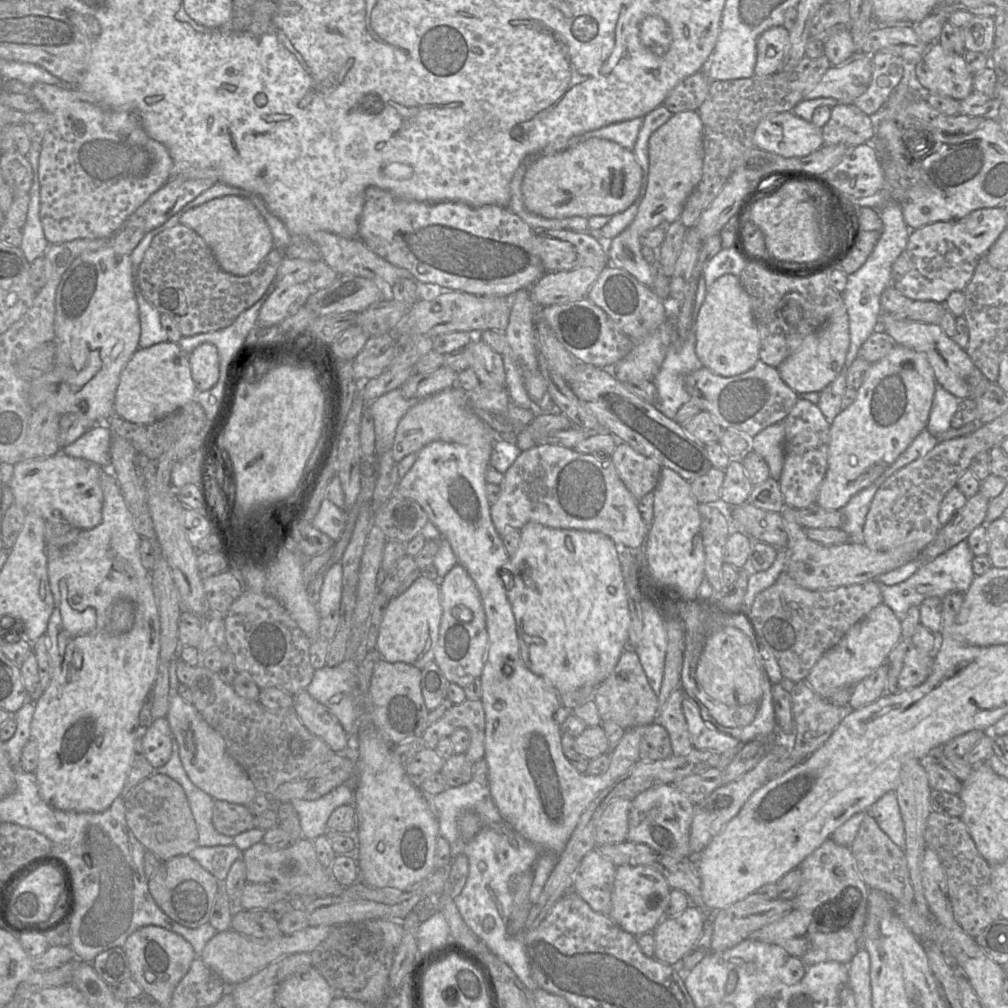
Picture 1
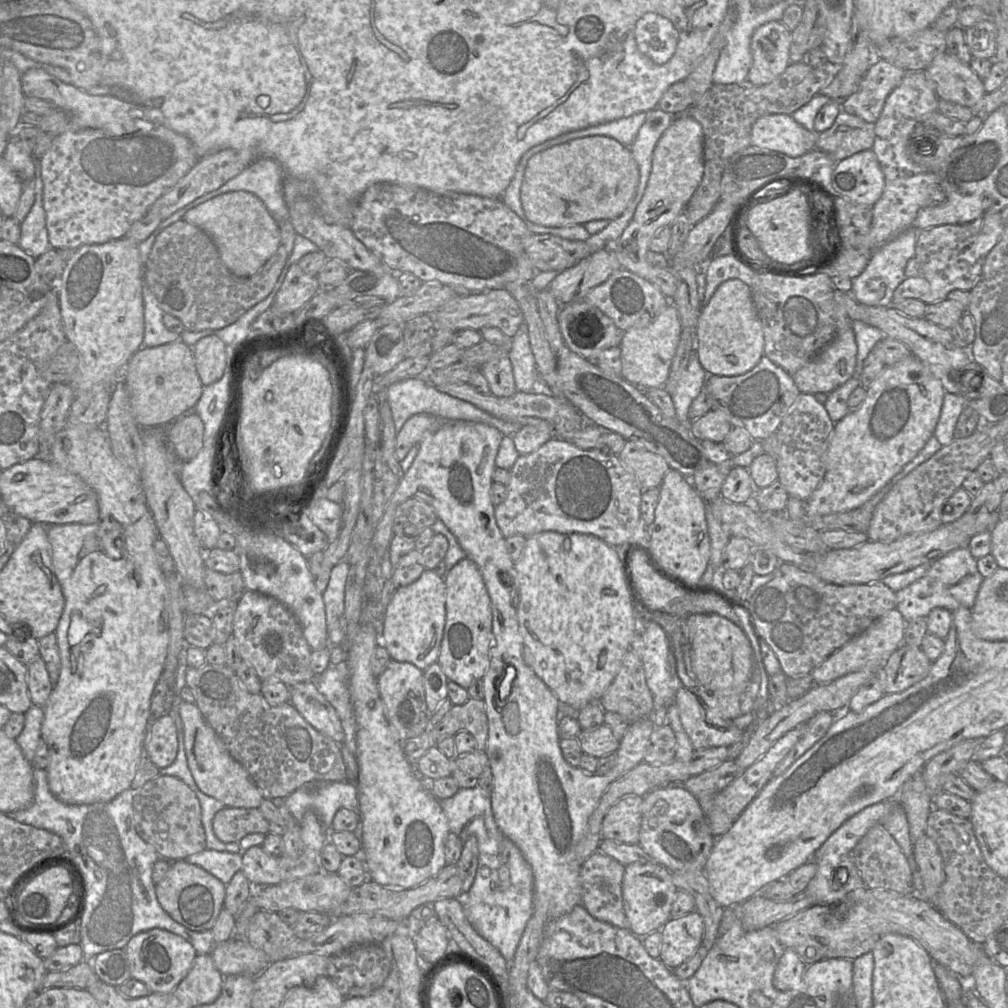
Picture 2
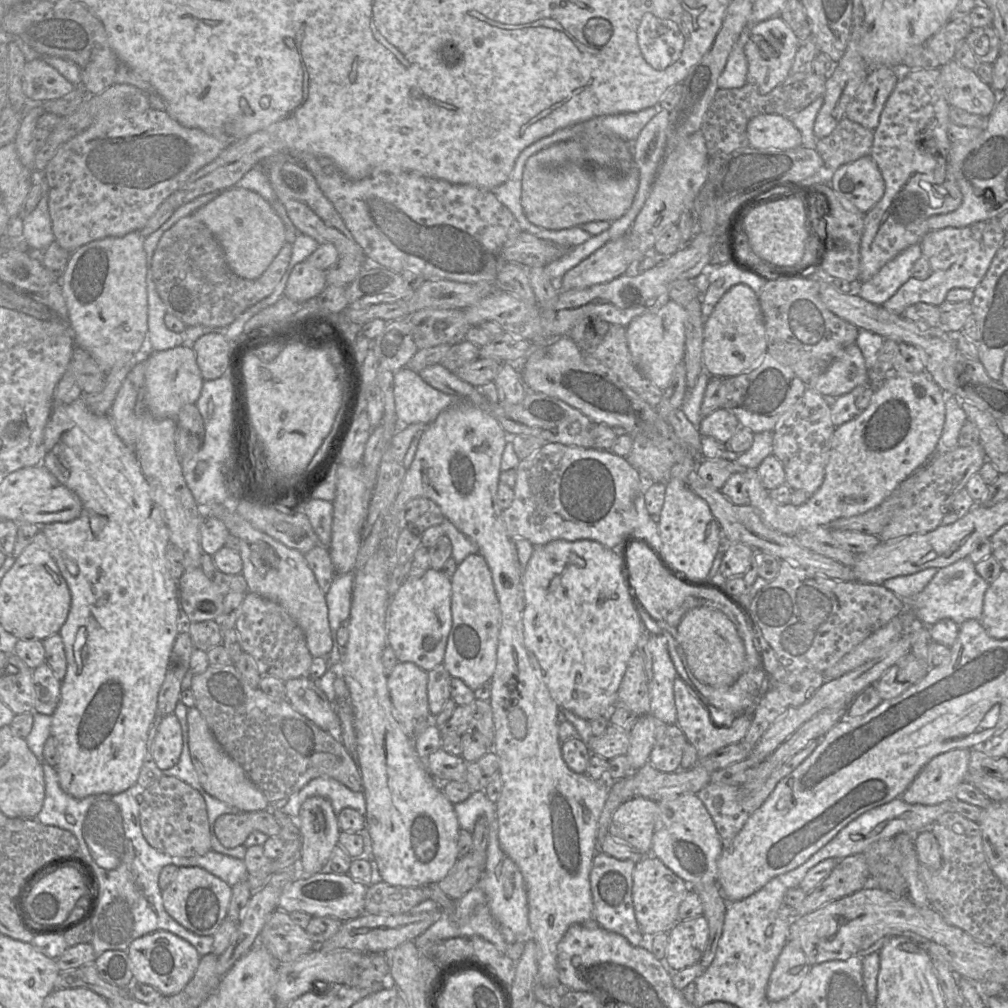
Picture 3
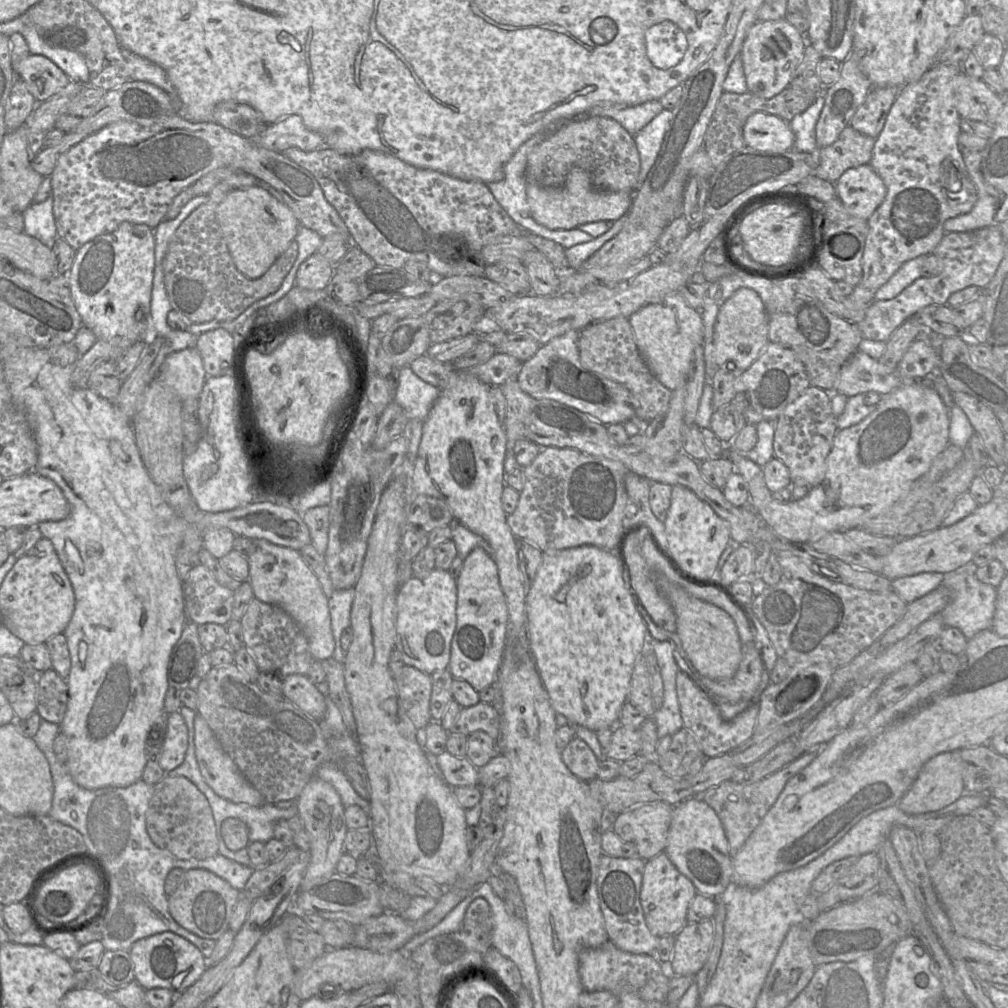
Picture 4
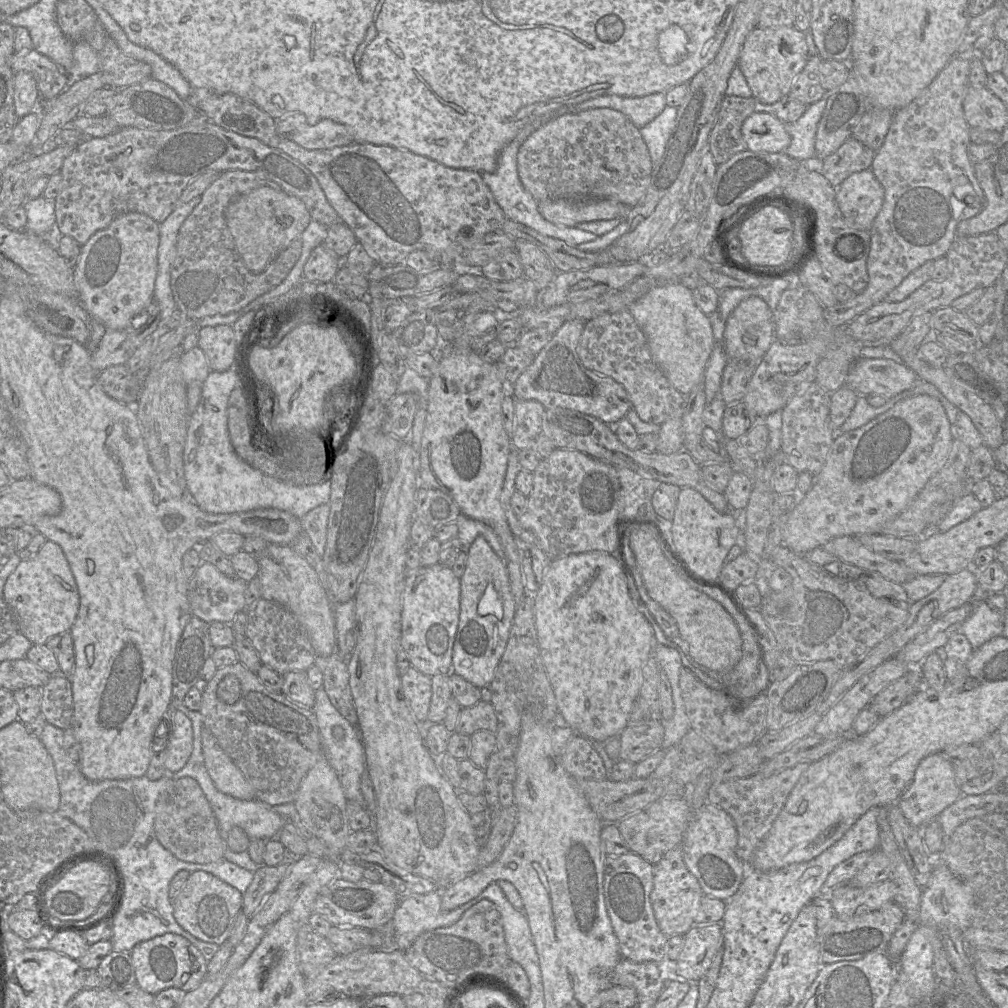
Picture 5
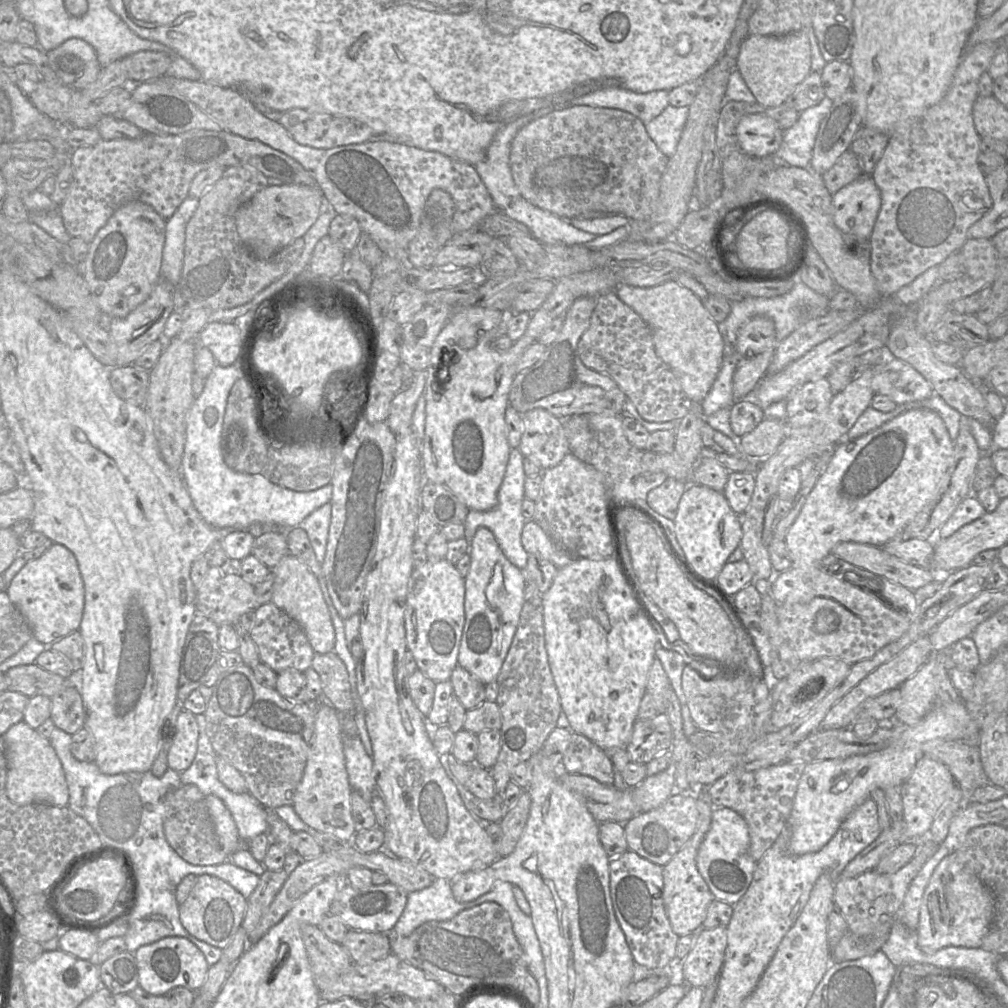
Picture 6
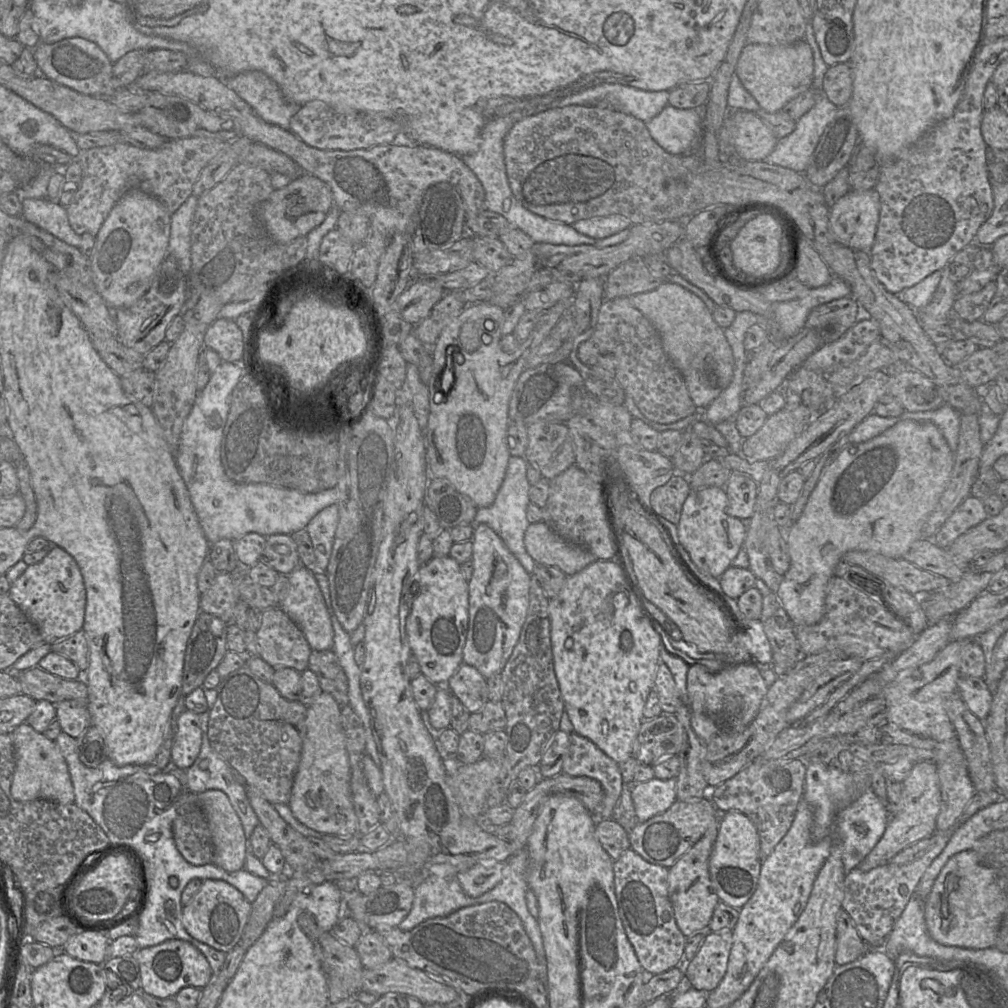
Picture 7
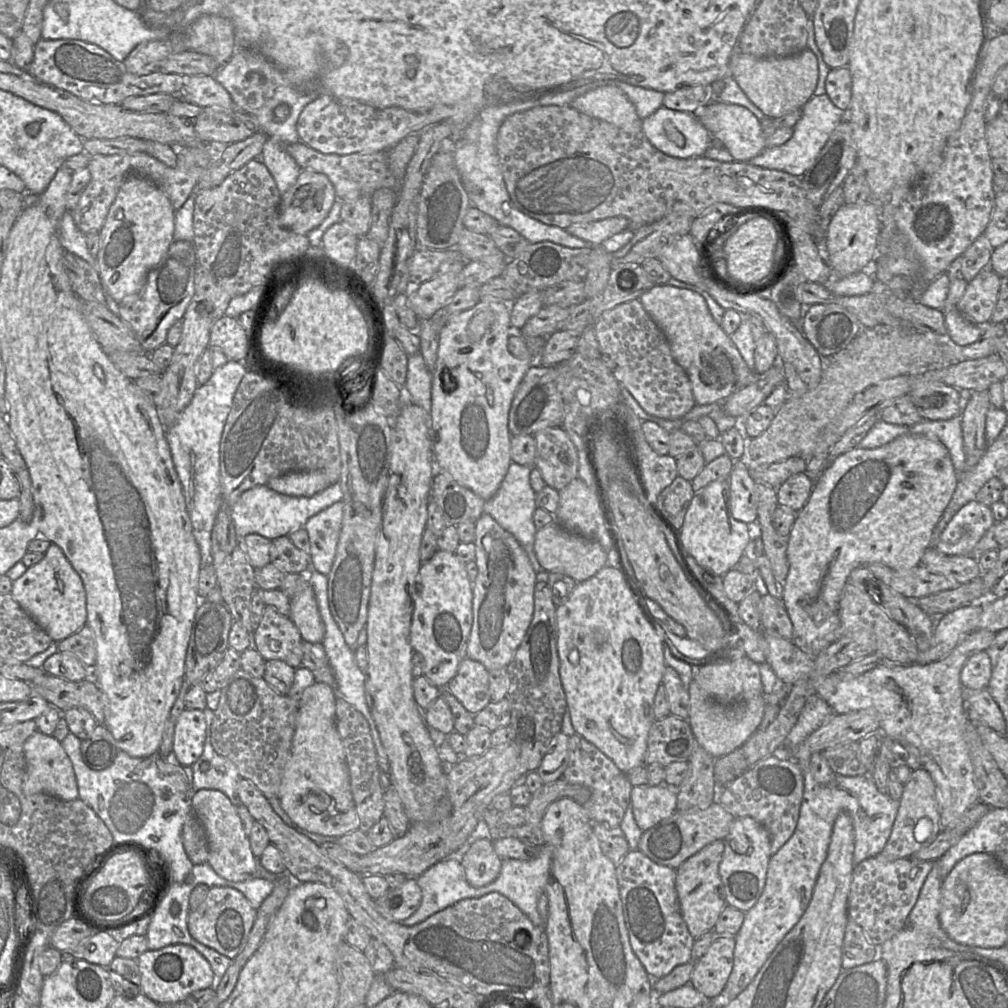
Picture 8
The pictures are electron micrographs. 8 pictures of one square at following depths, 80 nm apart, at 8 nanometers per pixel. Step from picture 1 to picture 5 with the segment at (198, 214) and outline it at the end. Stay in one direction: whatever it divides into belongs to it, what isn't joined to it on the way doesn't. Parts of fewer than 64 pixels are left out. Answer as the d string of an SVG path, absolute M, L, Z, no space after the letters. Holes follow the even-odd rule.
M269 186L235 197L225 210L225 219L245 266L254 274L263 272L312 221L299 198Z

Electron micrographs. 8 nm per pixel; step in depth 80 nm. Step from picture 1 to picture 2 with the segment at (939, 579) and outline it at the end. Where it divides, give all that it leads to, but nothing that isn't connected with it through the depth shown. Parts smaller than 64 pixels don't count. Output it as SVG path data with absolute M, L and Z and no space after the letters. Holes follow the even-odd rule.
M967 545L935 560L922 578L897 591L896 609L902 614L906 623L918 617L927 617L932 609L938 607L950 612L961 606L971 609L983 580L984 577L977 568L977 559L972 556Z

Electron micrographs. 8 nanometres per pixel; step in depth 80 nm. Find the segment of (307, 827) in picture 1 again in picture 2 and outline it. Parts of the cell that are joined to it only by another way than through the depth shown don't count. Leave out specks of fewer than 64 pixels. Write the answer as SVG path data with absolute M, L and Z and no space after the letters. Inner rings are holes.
M313 782L306 783L290 795L284 798L284 808L297 820L302 821L304 814L311 810L315 812L328 831L331 831L333 818L341 808L357 810L358 790L356 784L343 782Z

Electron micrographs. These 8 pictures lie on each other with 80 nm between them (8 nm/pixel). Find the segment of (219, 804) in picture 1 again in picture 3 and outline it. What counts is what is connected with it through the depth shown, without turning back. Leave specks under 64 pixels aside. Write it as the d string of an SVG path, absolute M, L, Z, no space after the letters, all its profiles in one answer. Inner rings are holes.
M269 807L266 810L240 811L220 815L214 823L214 832L220 843L226 848L236 848L244 844L247 837L254 831L260 831L268 837L278 836L281 826L272 815Z

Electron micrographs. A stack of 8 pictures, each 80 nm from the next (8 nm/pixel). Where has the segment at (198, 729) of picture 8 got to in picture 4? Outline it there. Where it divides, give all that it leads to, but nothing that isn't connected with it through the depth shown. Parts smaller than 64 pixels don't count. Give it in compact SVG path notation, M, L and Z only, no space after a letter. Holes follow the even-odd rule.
M178 711L168 715L163 745L162 740L160 740L160 736L161 735L159 734L158 741L161 741L161 755L159 758L159 764L167 773L183 763L186 751L188 749L188 728L182 715Z

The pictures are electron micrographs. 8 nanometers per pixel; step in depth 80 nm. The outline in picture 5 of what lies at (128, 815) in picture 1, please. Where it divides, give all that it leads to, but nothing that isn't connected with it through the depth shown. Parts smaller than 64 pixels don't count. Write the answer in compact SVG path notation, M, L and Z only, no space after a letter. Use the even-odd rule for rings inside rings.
M191 777L171 779L156 802L154 831L160 844L181 861L210 863L224 857L226 841L218 831L213 810L201 787Z

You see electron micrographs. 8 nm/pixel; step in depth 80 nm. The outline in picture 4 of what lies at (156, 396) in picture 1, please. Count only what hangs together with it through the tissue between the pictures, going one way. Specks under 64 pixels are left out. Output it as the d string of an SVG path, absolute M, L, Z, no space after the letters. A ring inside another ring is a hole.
M195 347L171 352L161 365L158 376L182 401L199 398L207 378L202 357Z

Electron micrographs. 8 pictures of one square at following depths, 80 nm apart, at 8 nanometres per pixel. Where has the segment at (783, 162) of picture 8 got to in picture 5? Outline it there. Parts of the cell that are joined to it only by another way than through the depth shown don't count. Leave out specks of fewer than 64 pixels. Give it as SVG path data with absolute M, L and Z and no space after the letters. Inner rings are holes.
M826 91L826 95L809 105L798 120L786 124L791 142L784 152L802 163L811 163L814 168L818 168L818 171L820 161L817 160L815 155L815 140L827 98Z

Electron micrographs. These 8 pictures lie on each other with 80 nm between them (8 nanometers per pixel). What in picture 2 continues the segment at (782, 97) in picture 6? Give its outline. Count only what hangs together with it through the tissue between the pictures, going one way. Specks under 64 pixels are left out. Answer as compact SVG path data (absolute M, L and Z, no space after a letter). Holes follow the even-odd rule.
M781 21L767 22L753 32L748 81L756 86L766 85L785 71L790 64L791 34Z

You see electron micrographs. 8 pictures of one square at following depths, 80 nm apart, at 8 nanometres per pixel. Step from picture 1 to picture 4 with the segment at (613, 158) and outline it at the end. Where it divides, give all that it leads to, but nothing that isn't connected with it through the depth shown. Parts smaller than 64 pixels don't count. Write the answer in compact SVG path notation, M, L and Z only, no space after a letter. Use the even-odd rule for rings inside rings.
M573 167L564 183L558 187L542 187L527 182L526 194L533 219L552 230L569 230L597 221L616 221L628 213L632 203L630 191L611 192L596 189L589 174L579 167Z

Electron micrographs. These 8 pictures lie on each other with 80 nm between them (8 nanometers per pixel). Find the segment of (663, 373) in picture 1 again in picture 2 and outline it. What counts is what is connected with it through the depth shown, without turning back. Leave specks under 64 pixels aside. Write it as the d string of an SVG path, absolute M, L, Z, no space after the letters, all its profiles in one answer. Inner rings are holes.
M692 351L686 369L677 381L674 391L669 394L676 411L676 419L680 423L688 425L688 428L690 426L689 407L702 391L707 376L708 374L701 366L696 352Z

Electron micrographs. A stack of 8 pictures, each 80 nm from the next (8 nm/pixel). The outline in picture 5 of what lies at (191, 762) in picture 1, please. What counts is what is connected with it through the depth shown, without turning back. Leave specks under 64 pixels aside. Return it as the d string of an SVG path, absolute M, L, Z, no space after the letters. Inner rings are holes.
M205 727L201 731L201 742L205 767L215 787L237 799L254 799L255 792L251 784Z

